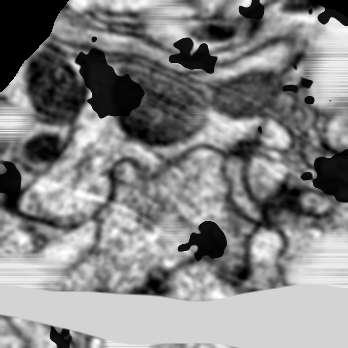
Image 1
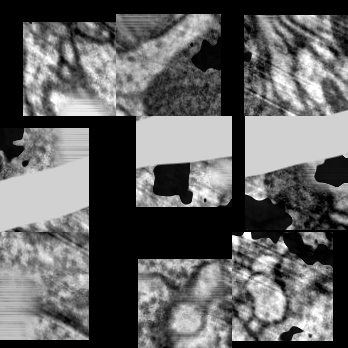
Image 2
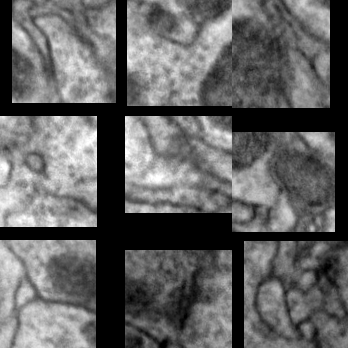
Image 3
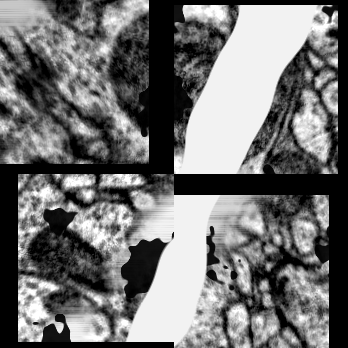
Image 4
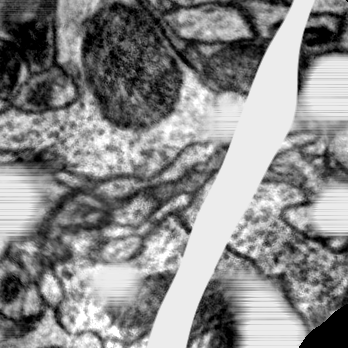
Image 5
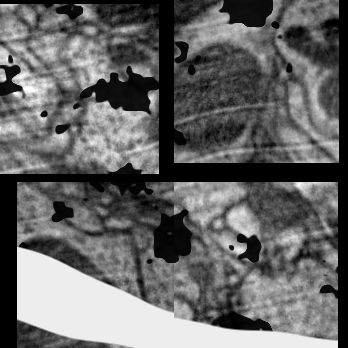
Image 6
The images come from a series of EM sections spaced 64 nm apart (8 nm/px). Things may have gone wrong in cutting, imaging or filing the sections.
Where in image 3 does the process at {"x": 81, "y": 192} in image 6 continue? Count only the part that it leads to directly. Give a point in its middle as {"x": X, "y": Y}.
{"x": 149, "y": 285}

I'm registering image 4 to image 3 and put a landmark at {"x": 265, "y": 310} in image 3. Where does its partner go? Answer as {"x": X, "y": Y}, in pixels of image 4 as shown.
{"x": 233, "y": 335}

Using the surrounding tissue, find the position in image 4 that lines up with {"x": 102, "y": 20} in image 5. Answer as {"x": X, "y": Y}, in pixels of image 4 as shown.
{"x": 201, "y": 34}

